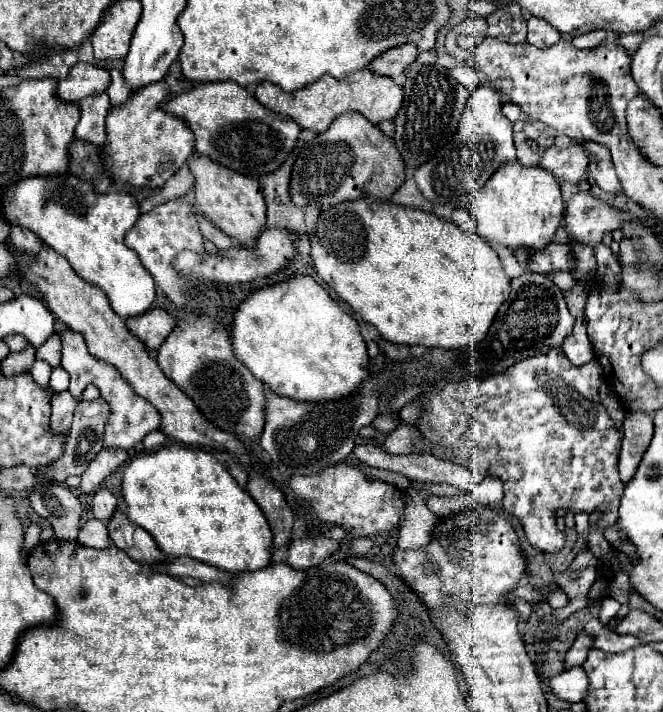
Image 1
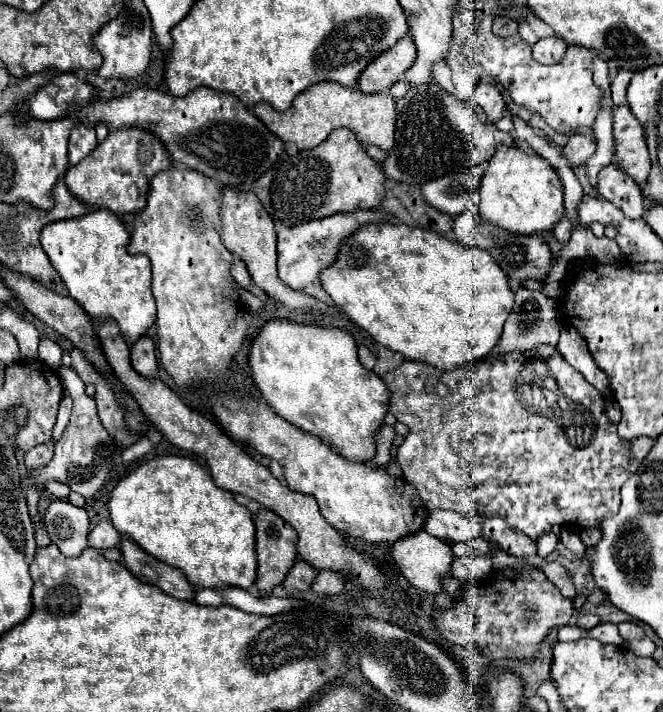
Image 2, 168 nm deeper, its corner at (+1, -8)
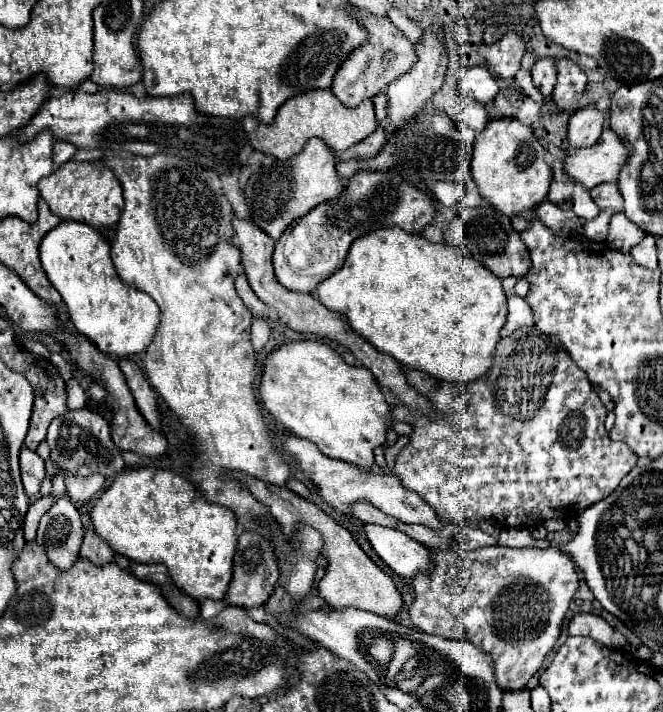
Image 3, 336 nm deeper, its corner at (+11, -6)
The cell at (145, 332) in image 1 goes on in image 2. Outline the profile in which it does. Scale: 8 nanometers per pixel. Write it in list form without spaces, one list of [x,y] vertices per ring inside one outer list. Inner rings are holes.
[[[143,336],[137,344],[131,346],[131,366],[137,374],[145,378],[155,378],[159,372],[157,356],[155,356],[155,344],[149,336]]]

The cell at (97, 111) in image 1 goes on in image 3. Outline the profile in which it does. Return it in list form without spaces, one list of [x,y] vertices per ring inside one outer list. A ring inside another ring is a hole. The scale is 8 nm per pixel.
[[[57,140],[55,146],[53,146],[53,162],[55,166],[61,166],[65,162],[69,162],[77,152],[77,146],[73,146],[71,142],[63,142],[63,140]]]

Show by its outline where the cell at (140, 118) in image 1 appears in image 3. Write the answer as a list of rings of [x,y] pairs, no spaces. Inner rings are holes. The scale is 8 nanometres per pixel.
[[[67,162],[59,166],[51,176],[39,182],[41,196],[49,204],[51,212],[63,220],[81,220],[93,228],[113,226],[123,210],[123,188],[111,168],[101,162]]]

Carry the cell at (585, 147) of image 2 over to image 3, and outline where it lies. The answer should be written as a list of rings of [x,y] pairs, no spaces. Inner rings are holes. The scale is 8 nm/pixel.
[[[595,104],[581,106],[571,118],[569,118],[569,130],[567,140],[569,148],[587,148],[593,146],[599,140],[599,134],[603,130],[603,116],[597,110]]]

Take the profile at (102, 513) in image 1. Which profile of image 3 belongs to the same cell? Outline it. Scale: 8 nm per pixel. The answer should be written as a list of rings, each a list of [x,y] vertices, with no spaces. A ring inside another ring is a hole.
[[[87,528],[81,544],[81,556],[89,558],[95,564],[107,564],[113,560],[113,550],[109,550],[109,544],[103,538],[97,538],[97,532],[93,528]]]

